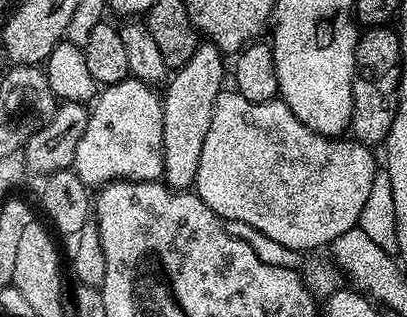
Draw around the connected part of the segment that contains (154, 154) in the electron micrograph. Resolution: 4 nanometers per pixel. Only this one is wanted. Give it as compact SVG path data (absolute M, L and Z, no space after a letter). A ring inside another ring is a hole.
M133 78L107 84L90 108L88 126L80 146L76 146L72 170L88 186L110 184L114 180L157 181L162 174L163 138L162 97L151 85Z

